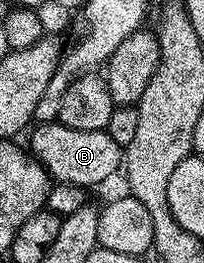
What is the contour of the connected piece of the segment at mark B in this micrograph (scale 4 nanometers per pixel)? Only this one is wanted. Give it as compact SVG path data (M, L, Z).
M56 120L36 125L30 134L30 153L46 168L48 175L56 183L64 182L84 188L99 186L106 178L113 177L118 170L120 173L125 162L124 147L119 146L117 140L113 140L113 136L109 136L106 130L78 130L62 126Z

